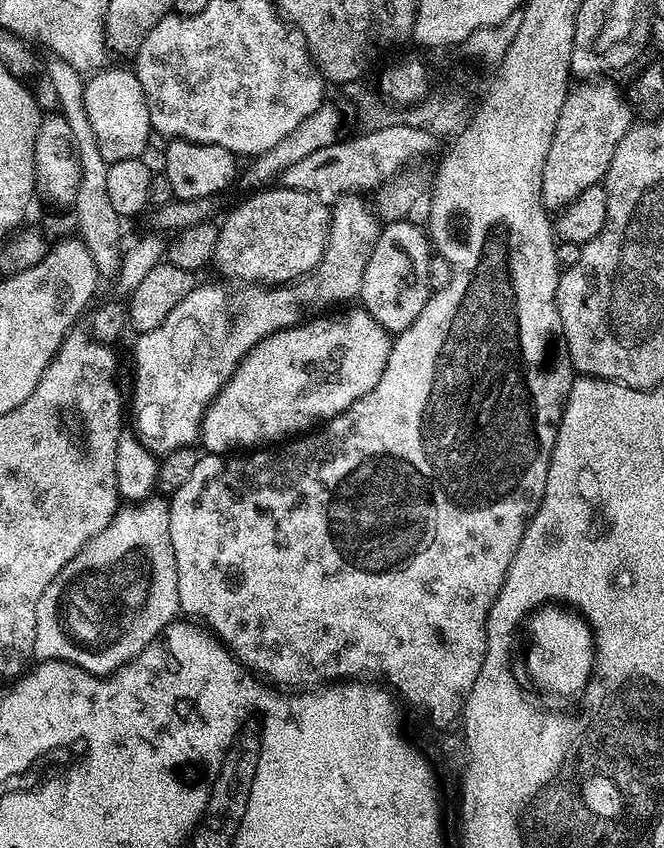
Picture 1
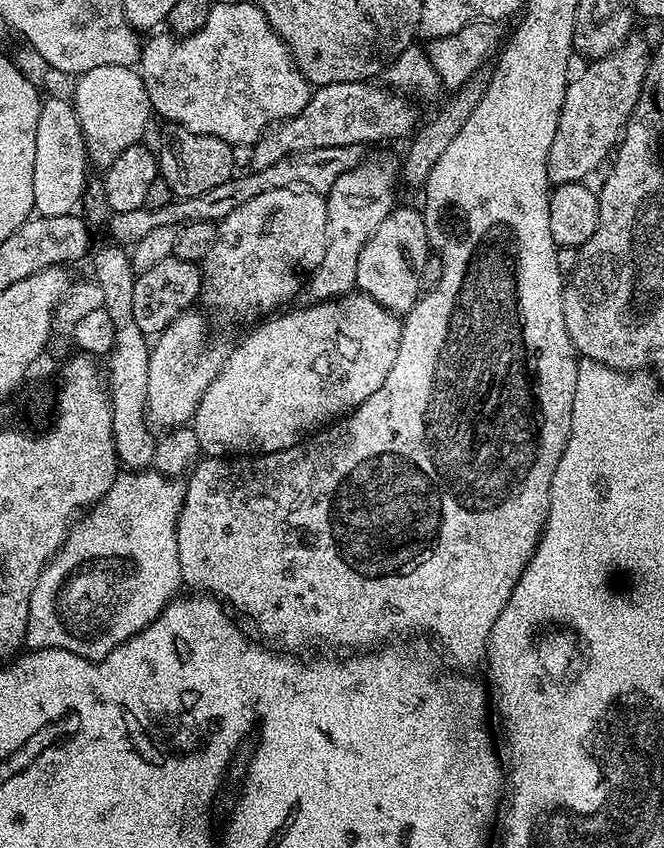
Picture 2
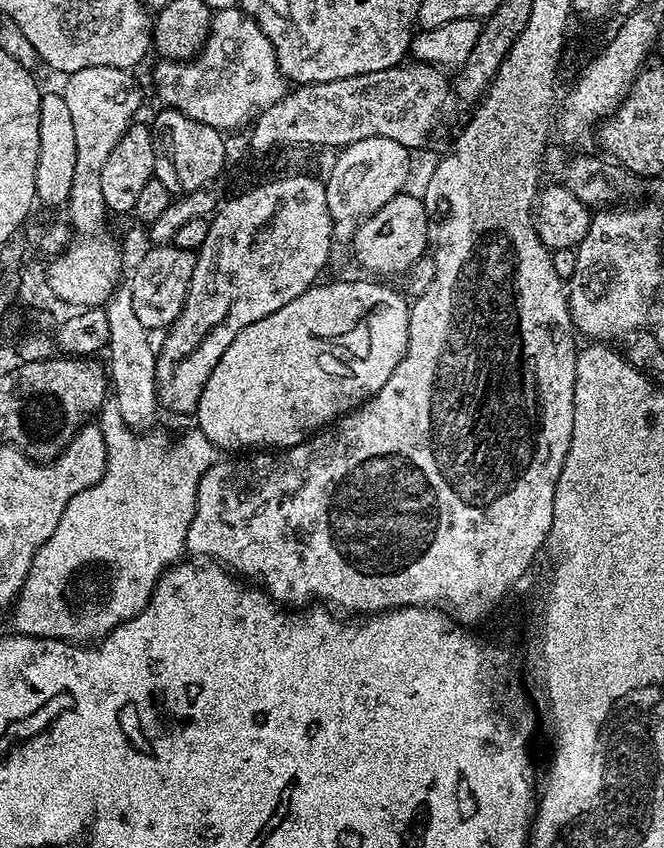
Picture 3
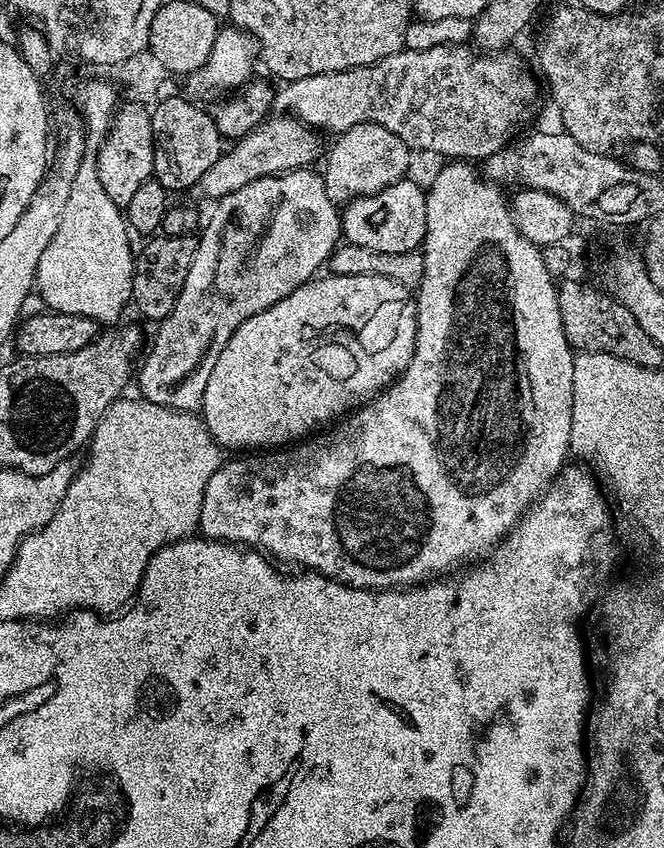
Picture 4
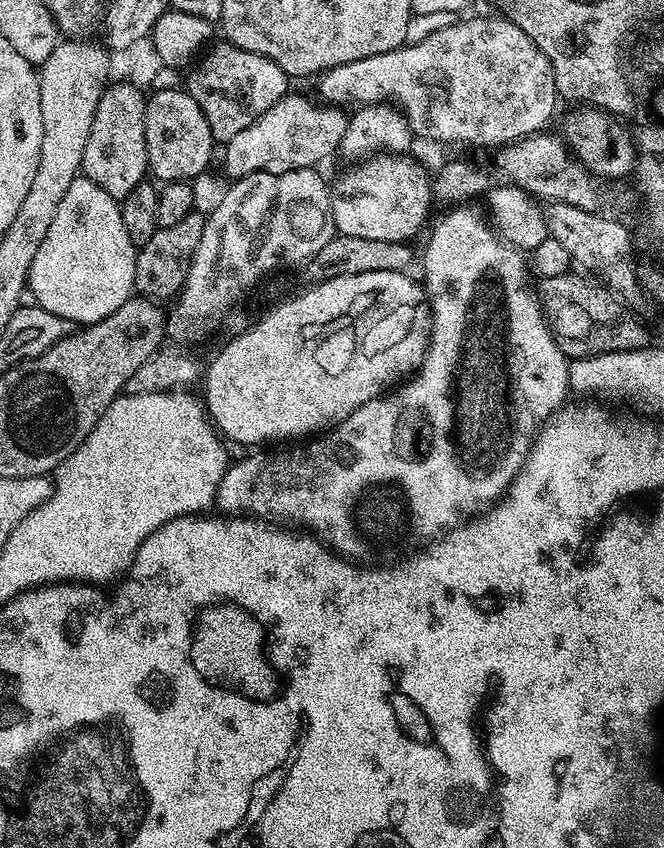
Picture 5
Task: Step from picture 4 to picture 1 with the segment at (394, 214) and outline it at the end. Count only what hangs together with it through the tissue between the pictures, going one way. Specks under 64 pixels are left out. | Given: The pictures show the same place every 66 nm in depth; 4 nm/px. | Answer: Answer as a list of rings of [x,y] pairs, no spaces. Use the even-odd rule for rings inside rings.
[[[411,219],[394,220],[381,227],[370,262],[366,262],[366,274],[362,274],[359,303],[389,334],[406,331],[422,314],[430,295],[430,237],[421,225],[412,223]]]

